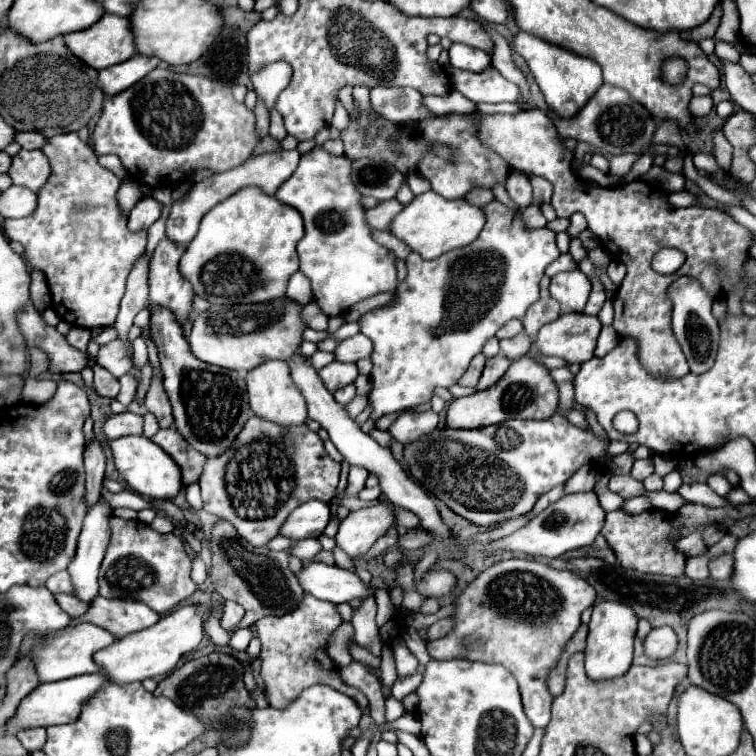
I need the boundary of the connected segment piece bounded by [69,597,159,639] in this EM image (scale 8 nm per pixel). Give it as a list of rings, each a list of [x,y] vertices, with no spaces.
[[[95,597],[89,609],[85,611],[85,617],[71,619],[69,625],[79,625],[85,621],[99,625],[121,639],[129,633],[155,625],[159,621],[159,615],[153,609],[149,609],[149,605],[145,605],[143,601]]]

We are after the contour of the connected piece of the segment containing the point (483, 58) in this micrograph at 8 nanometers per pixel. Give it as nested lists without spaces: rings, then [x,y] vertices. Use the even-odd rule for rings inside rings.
[[[453,43],[449,49],[449,57],[453,67],[473,71],[473,73],[479,73],[491,65],[491,57],[485,51],[469,47],[465,43]]]

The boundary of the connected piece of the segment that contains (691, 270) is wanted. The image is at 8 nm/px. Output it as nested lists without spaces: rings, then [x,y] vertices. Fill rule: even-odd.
[[[527,109],[515,115],[483,115],[479,117],[479,131],[481,131],[481,139],[485,145],[489,145],[491,149],[495,149],[497,153],[501,153],[503,159],[507,159],[507,163],[517,169],[523,171],[527,175],[535,173],[545,177],[551,185],[553,185],[553,197],[551,203],[557,211],[557,217],[571,217],[573,213],[581,211],[589,223],[589,231],[601,241],[601,245],[605,249],[611,251],[611,255],[619,261],[623,261],[627,265],[627,277],[623,279],[623,291],[619,287],[619,291],[613,297],[613,307],[615,307],[615,319],[613,319],[613,327],[619,335],[623,337],[633,337],[639,343],[639,359],[645,365],[645,369],[653,375],[661,375],[661,377],[683,377],[689,372],[687,363],[679,343],[673,337],[671,331],[671,301],[667,299],[667,287],[669,281],[675,281],[681,275],[689,275],[701,281],[701,285],[705,289],[709,289],[715,297],[723,297],[727,295],[735,283],[741,279],[743,275],[743,267],[745,261],[749,259],[749,247],[751,247],[751,233],[741,227],[739,223],[735,223],[727,213],[717,211],[717,209],[703,209],[703,207],[673,207],[667,201],[665,191],[661,189],[651,189],[651,185],[643,183],[643,181],[629,181],[629,183],[621,183],[621,185],[613,185],[613,187],[597,187],[591,185],[579,177],[575,177],[571,173],[569,167],[569,159],[573,157],[573,151],[565,149],[559,141],[557,141],[557,131],[553,121],[539,109]],[[663,247],[673,247],[685,253],[685,263],[683,267],[679,267],[675,273],[671,275],[661,275],[657,271],[651,269],[651,257],[661,251]]]

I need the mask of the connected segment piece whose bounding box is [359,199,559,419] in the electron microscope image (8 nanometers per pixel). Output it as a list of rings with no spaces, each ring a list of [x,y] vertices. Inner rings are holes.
[[[493,199],[491,203],[487,203],[487,205],[483,205],[483,213],[485,213],[485,219],[487,219],[485,229],[481,231],[481,235],[479,235],[473,243],[465,245],[463,249],[453,249],[453,251],[449,251],[449,253],[443,253],[443,255],[437,257],[437,259],[431,259],[431,261],[425,261],[425,259],[419,257],[417,253],[409,253],[409,257],[405,259],[407,279],[397,285],[397,291],[395,291],[397,301],[395,301],[393,305],[377,307],[377,309],[371,309],[371,311],[367,311],[365,315],[361,315],[361,319],[359,319],[361,333],[367,335],[367,337],[373,341],[373,353],[371,353],[371,363],[373,363],[371,385],[373,385],[373,389],[371,389],[371,395],[369,395],[369,403],[373,405],[371,419],[379,419],[381,415],[395,413],[395,411],[413,409],[413,407],[417,407],[417,405],[421,405],[421,403],[431,401],[435,387],[451,387],[451,385],[455,385],[455,383],[459,381],[459,377],[465,373],[465,369],[469,367],[471,359],[473,359],[477,353],[481,353],[485,341],[491,339],[507,321],[511,321],[511,319],[523,319],[527,307],[533,305],[533,303],[539,299],[539,281],[541,281],[541,277],[545,275],[545,267],[547,267],[551,261],[555,261],[555,259],[559,257],[559,249],[557,249],[557,245],[555,245],[555,233],[553,233],[551,229],[547,229],[547,227],[543,227],[543,229],[529,229],[529,227],[525,225],[525,221],[521,219],[521,213],[519,213],[519,211],[509,209],[507,205],[503,205],[503,203],[495,201],[495,199]],[[451,269],[453,269],[453,317],[451,317],[451,311],[449,311],[449,307],[447,307],[449,293],[451,293]]]

